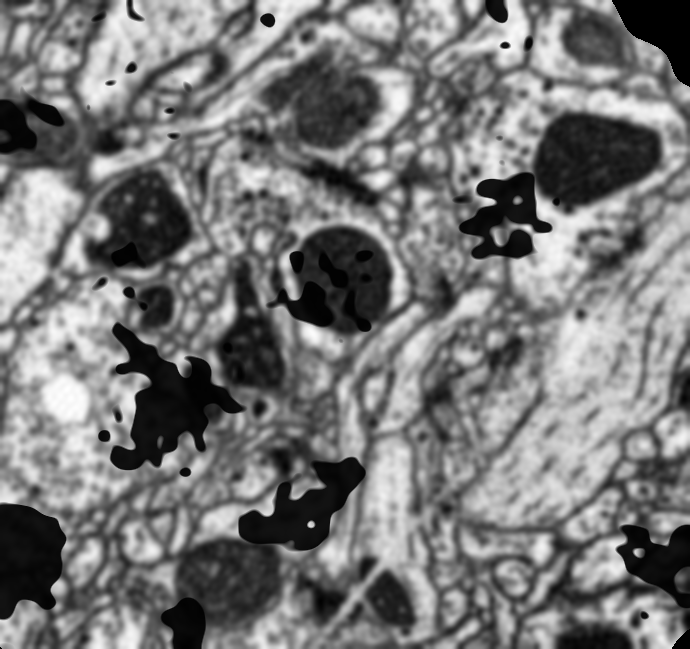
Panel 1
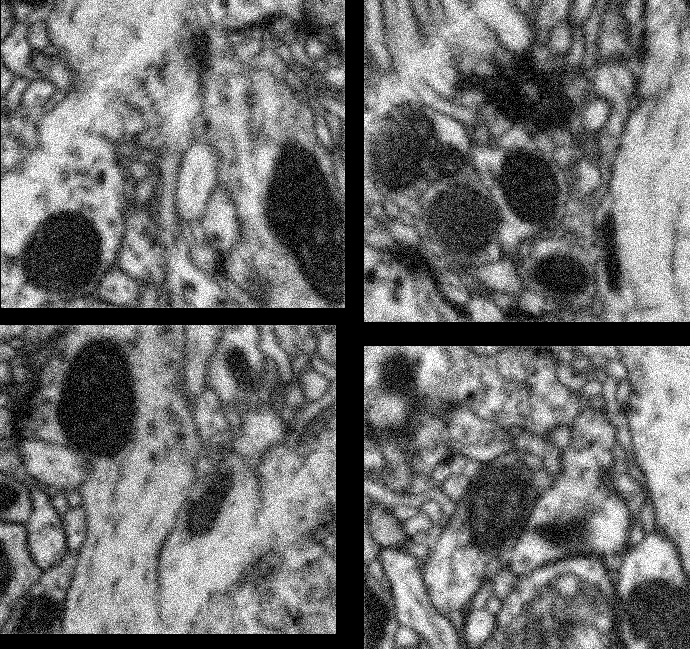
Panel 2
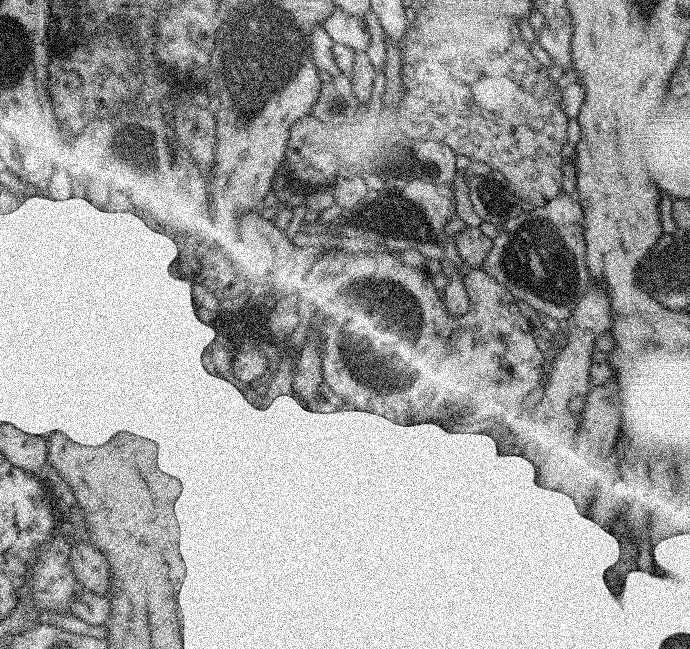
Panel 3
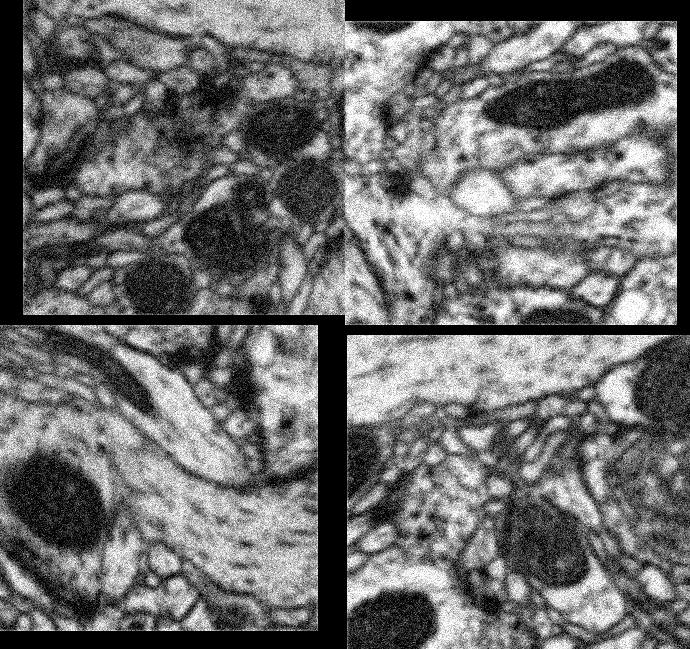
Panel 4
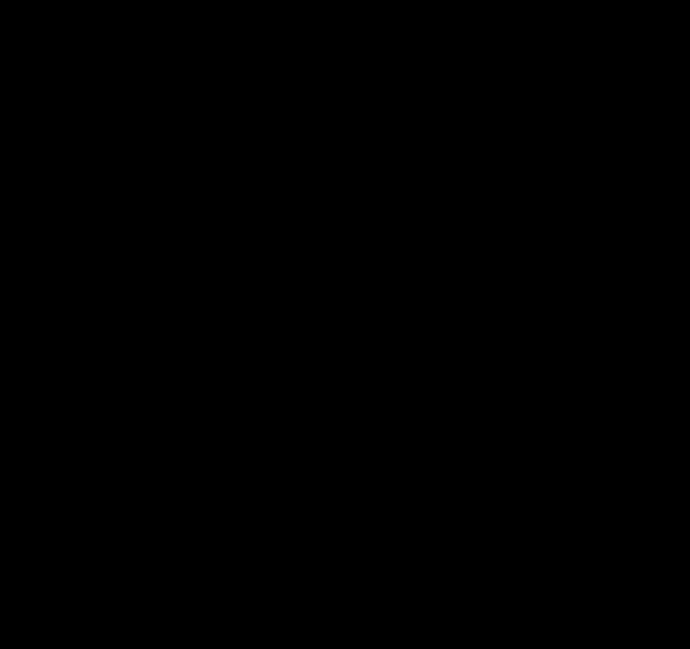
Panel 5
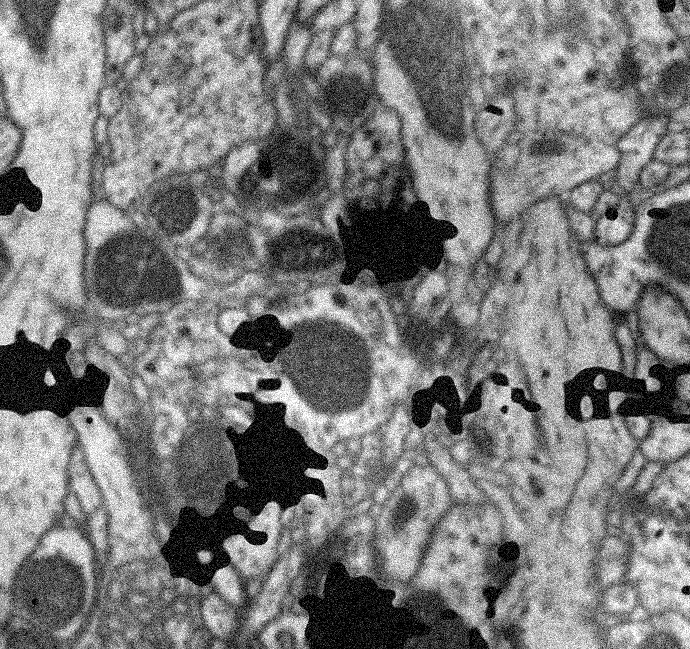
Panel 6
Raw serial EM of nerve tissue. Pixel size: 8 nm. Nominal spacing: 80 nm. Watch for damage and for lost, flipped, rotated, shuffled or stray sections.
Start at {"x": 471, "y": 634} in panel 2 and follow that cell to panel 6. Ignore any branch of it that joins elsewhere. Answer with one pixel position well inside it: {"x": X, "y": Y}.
{"x": 217, "y": 617}

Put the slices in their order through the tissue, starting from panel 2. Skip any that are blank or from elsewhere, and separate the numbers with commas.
2, 4, 6, 3, 1

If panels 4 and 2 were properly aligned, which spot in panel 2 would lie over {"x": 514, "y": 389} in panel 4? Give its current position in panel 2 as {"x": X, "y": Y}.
{"x": 653, "y": 450}

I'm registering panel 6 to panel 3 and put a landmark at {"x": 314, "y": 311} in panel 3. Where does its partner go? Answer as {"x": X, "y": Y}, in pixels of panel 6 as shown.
{"x": 395, "y": 350}

